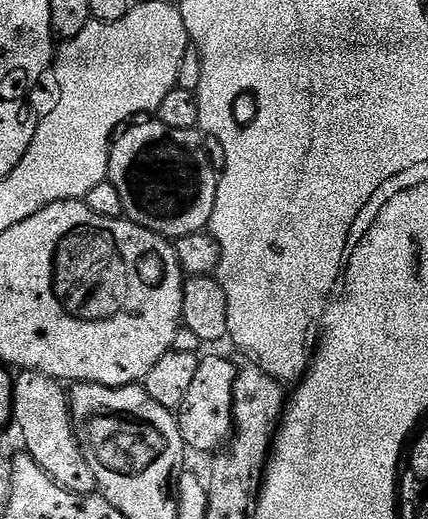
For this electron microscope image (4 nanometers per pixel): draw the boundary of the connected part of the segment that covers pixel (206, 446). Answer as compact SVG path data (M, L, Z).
M203 354L196 370L196 377L189 386L187 395L176 408L178 428L187 448L194 451L217 453L229 444L234 433L234 402L232 385L236 385L238 367L222 355Z

